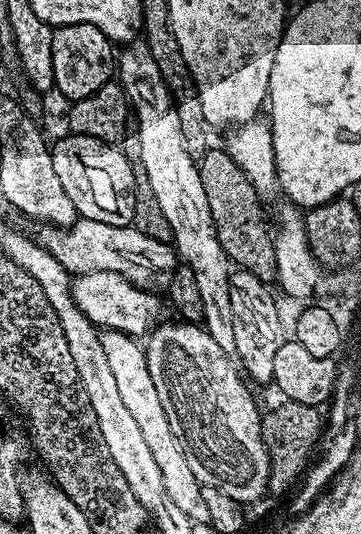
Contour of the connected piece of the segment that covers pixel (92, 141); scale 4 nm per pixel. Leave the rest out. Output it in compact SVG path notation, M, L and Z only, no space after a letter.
M64 133L64 138L59 138L51 146L53 156L53 172L61 179L61 188L65 188L65 196L73 200L73 208L79 218L88 218L101 221L102 224L113 226L129 226L135 220L135 169L129 164L122 149L118 145L102 142L93 136L84 134Z

